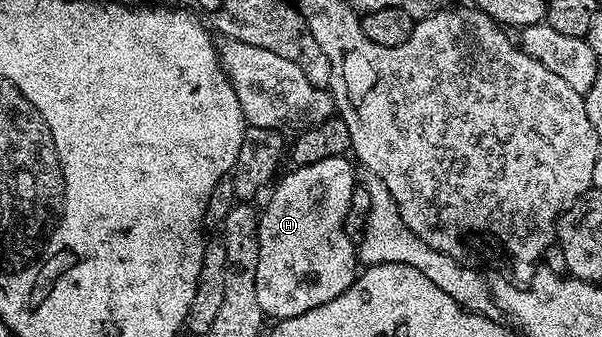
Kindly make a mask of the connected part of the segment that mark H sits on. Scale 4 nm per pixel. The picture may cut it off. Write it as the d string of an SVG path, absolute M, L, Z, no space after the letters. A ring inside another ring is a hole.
M344 156L320 159L318 162L295 167L273 187L273 194L259 213L257 232L259 252L256 262L255 285L258 306L262 307L265 317L281 320L297 317L298 314L316 309L326 302L333 301L351 286L358 275L358 250L355 241L345 230L346 210L356 187L354 170Z

